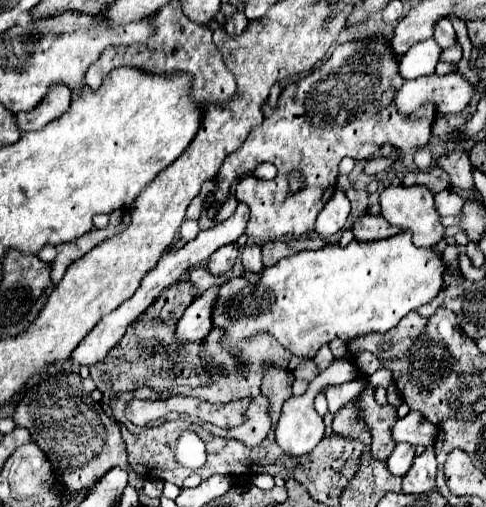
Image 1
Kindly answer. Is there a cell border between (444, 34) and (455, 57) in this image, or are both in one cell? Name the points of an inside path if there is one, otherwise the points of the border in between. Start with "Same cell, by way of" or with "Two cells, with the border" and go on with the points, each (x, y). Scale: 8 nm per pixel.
Two cells, with the border (441, 50), (445, 50), (449, 47), (452, 47), (452, 45), (456, 43), (457, 39)

